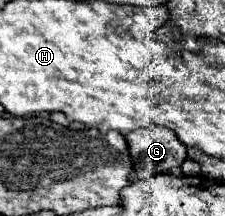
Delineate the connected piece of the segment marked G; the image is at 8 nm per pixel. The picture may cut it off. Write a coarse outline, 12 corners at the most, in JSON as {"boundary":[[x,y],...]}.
{"boundary":[[165,127],[127,137],[141,181],[187,159],[185,145]]}

